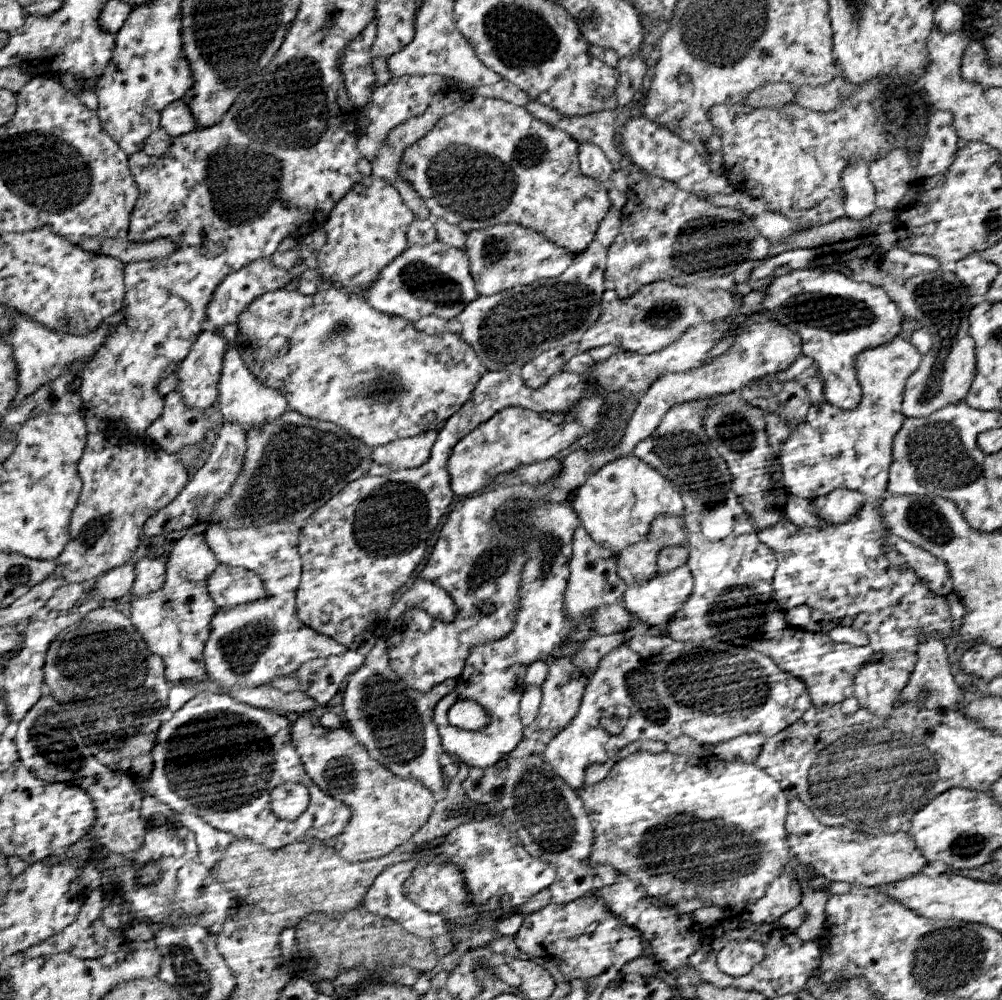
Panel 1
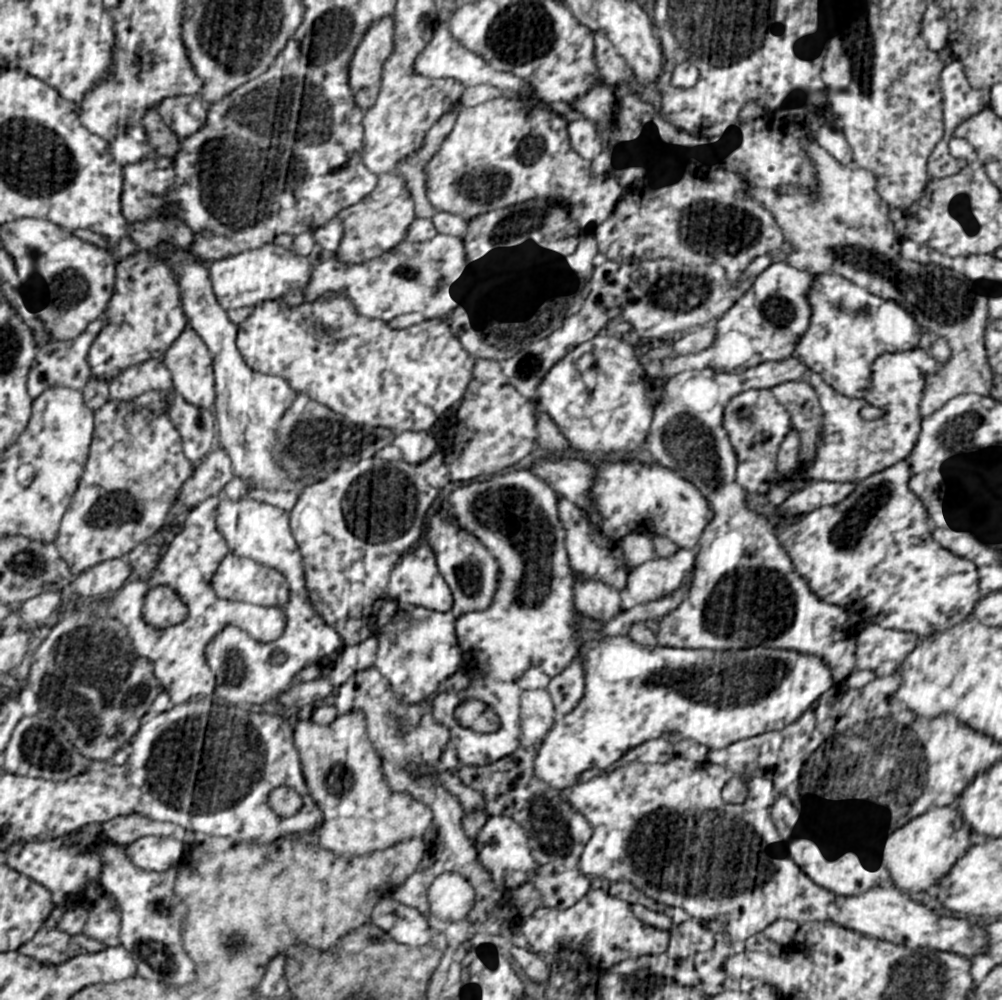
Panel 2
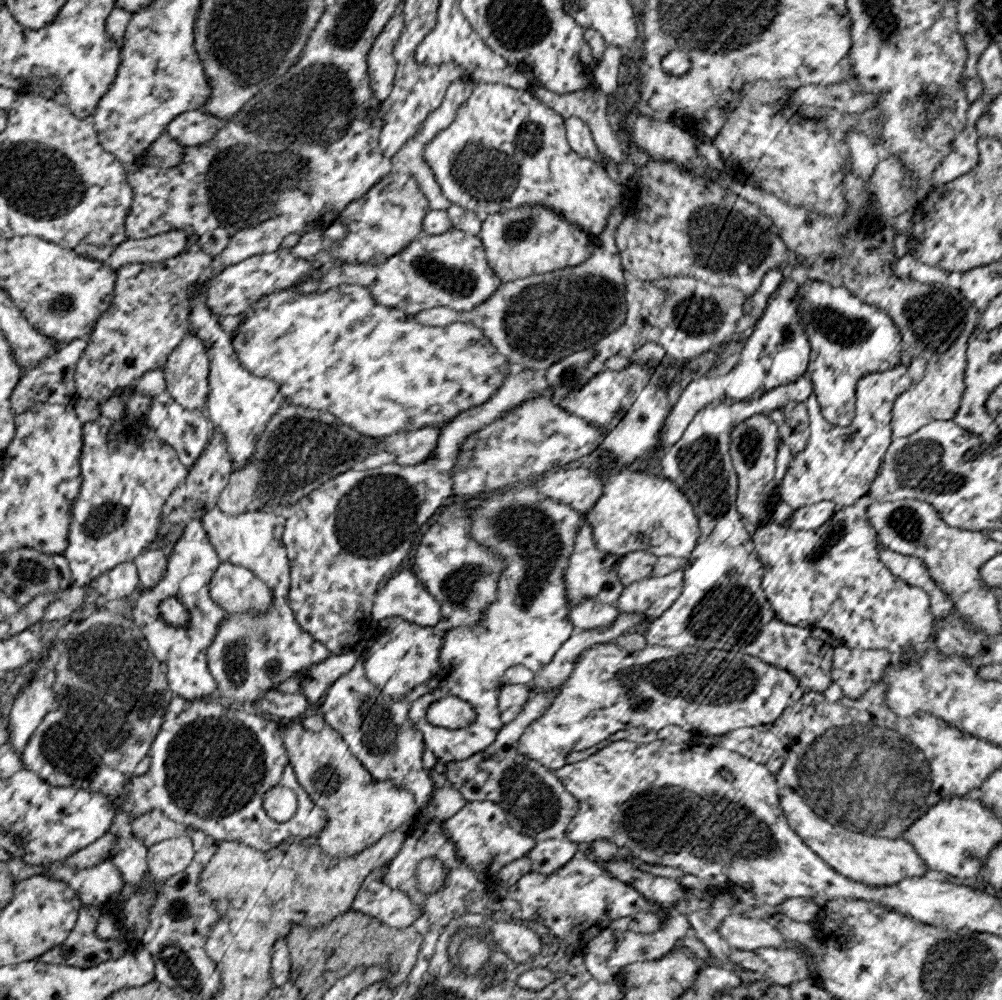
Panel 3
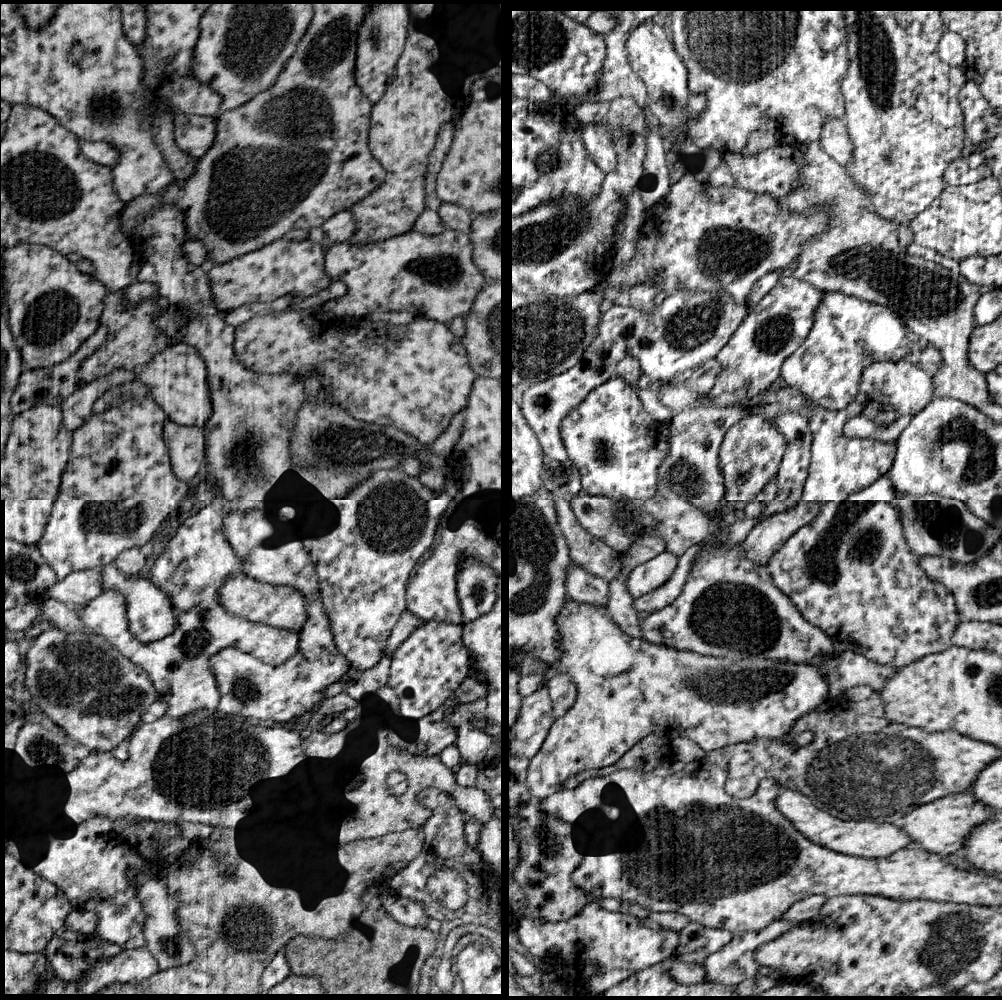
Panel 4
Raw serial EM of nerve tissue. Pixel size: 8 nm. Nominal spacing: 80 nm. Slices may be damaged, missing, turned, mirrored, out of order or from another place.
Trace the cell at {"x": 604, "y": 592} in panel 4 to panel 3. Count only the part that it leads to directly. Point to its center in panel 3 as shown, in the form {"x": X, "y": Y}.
{"x": 587, "y": 616}

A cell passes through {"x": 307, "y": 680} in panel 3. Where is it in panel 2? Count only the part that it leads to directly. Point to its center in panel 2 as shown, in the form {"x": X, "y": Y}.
{"x": 351, "y": 658}

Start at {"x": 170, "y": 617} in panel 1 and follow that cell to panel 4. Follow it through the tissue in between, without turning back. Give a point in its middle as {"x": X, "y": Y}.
{"x": 199, "y": 557}

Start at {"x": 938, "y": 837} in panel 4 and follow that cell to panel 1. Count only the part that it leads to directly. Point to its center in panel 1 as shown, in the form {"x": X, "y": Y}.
{"x": 964, "y": 827}

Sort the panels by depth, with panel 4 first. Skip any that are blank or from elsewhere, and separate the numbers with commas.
4, 2, 3, 1

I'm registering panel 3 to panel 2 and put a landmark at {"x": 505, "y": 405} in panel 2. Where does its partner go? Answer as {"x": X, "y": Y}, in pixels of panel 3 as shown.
{"x": 540, "y": 418}

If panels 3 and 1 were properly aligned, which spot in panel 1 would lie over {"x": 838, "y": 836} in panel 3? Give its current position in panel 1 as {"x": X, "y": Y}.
{"x": 834, "y": 839}

